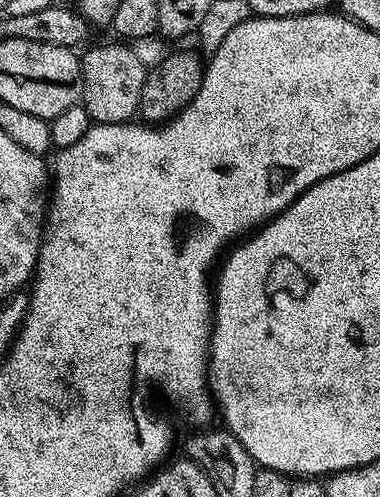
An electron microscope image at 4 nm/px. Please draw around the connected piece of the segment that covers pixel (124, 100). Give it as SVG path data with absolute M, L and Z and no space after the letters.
M114 42L103 43L100 47L88 46L81 55L83 64L81 105L89 113L92 124L125 123L134 120L141 101L141 89L149 72L148 64L145 65L139 60L137 52L130 51L127 48L130 46L122 42Z

